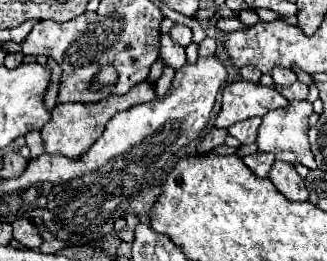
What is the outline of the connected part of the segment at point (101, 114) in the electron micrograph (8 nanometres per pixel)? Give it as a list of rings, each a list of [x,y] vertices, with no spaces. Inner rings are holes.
[[[142,80],[142,84],[130,88],[130,92],[122,94],[122,96],[110,96],[106,100],[100,100],[98,104],[56,104],[56,108],[52,110],[52,118],[50,122],[42,128],[42,140],[44,140],[44,148],[48,154],[64,154],[68,158],[78,158],[82,156],[82,152],[86,152],[98,138],[100,134],[104,132],[104,126],[106,122],[116,114],[116,112],[122,112],[122,110],[128,110],[136,104],[144,104],[144,102],[150,102],[156,98],[156,90],[154,86],[148,82],[148,80]]]

